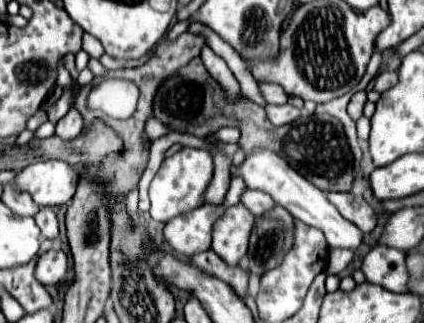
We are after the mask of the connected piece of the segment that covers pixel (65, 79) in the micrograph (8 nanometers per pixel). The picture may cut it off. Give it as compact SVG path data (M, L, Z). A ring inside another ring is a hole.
M59 60L59 64L57 64L57 72L59 72L59 76L57 76L57 84L59 84L61 88L67 88L67 86L73 86L73 92L77 92L79 84L75 84L75 82L73 82L73 78L71 78L69 70L65 68L63 60Z

